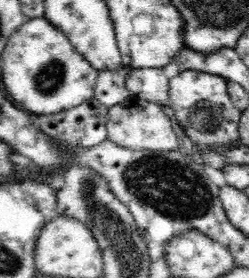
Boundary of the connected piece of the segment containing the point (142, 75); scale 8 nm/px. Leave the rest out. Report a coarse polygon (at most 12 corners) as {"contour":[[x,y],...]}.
{"contour":[[164,68],[131,69],[126,89],[137,99],[172,106],[168,84],[178,73]]}

